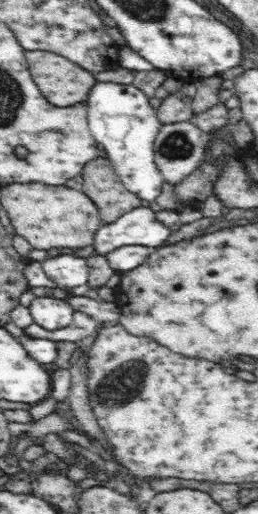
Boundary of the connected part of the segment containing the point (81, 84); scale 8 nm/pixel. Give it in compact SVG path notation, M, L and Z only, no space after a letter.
M25 51L24 55L34 82L54 106L88 101L88 92L96 84L88 70L56 53Z

